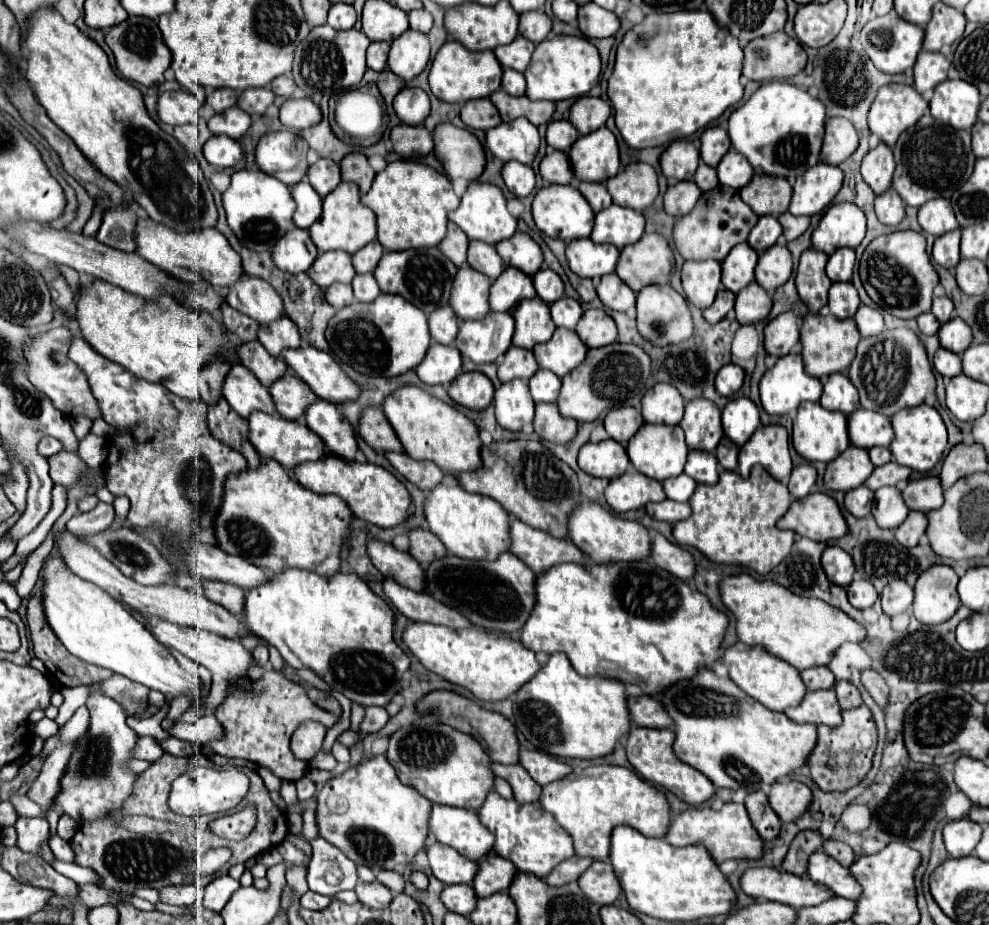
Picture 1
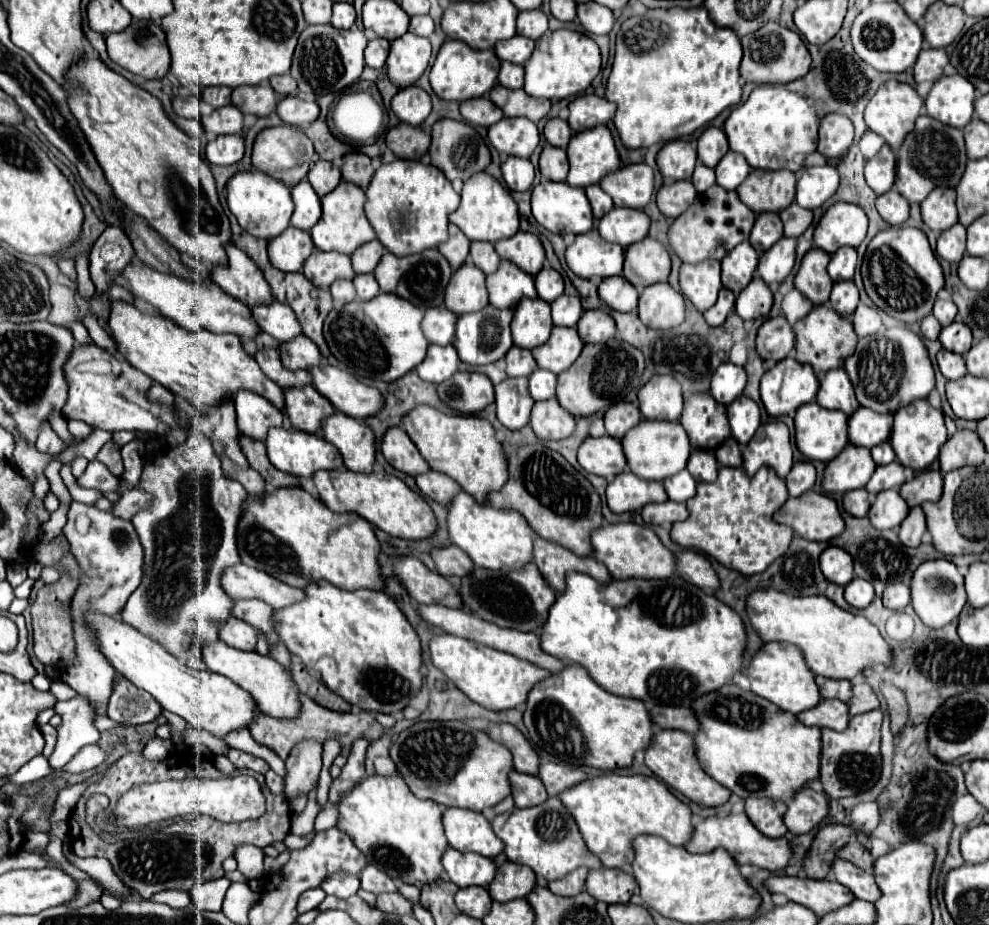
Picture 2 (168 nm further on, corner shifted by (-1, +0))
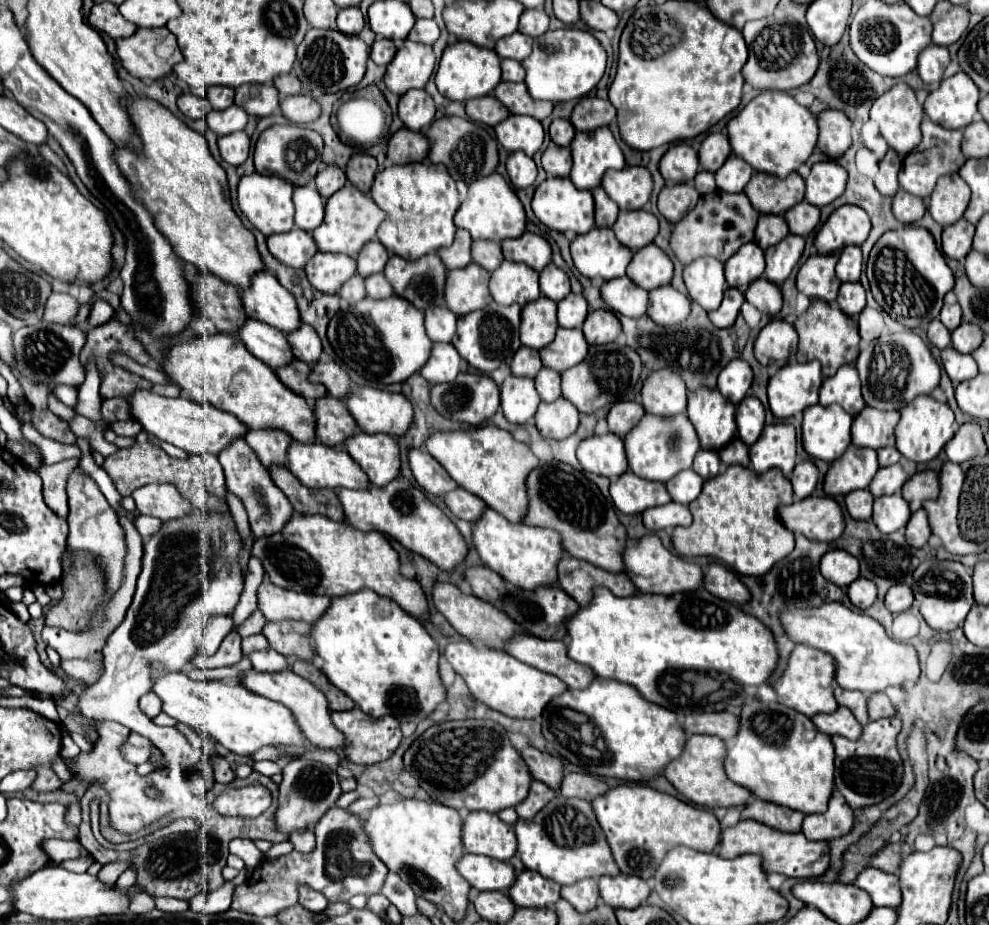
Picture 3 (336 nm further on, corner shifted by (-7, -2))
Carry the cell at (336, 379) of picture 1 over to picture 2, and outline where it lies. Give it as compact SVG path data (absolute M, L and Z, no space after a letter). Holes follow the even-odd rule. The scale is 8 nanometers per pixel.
M329 363L313 367L311 375L315 389L323 393L337 411L353 419L373 417L373 413L381 413L381 405L385 405L385 399L375 387L357 381L347 371L331 367Z

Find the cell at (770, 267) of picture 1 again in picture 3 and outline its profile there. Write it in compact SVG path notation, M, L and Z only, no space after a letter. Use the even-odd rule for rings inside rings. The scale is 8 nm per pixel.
M787 235L787 239L783 239L781 243L769 247L765 251L765 261L767 261L765 277L771 283L781 285L791 275L797 261L801 259L803 247L805 247L805 239L799 235Z

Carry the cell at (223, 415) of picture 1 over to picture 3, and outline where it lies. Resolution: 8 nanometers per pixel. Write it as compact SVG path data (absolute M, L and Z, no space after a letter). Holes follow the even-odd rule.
M275 465L269 469L273 483L287 495L291 501L293 509L299 513L327 513L335 521L345 521L343 519L343 509L337 501L337 495L333 489L307 489L305 485L287 471L285 465Z

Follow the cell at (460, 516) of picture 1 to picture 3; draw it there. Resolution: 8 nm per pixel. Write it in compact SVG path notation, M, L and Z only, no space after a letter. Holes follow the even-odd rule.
M491 507L473 523L473 547L483 565L499 573L515 587L539 587L539 583L557 583L557 563L563 555L559 533L553 529L531 527L525 523L509 523L499 517Z

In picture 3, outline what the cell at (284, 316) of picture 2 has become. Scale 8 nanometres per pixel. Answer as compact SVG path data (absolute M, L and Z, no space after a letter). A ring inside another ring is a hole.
M301 323L299 329L287 333L287 343L289 343L293 355L309 365L319 361L319 357L321 357L319 335L307 323Z

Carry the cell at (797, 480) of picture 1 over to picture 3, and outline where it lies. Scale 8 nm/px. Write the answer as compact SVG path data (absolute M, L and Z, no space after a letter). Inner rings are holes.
M801 461L801 463L797 463L797 467L793 469L793 475L791 475L795 499L809 497L811 491L815 489L817 481L819 481L819 469L815 467L813 461Z

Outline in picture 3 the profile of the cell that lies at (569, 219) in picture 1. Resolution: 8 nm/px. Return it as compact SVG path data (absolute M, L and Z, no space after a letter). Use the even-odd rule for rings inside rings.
M545 179L533 195L533 213L537 219L547 225L549 229L555 229L559 233L573 231L573 233L587 233L595 227L595 215L593 215L593 195L591 191L579 191L569 179Z

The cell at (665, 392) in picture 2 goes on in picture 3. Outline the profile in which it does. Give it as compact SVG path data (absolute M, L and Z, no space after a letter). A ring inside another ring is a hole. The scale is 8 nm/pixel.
M653 371L643 383L641 397L645 411L651 415L671 417L685 413L687 407L687 389L673 371Z

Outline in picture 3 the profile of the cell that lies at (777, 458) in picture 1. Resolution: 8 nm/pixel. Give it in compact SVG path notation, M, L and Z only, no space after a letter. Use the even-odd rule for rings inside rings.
M765 425L763 435L749 447L751 467L755 469L755 473L777 467L785 477L789 477L795 467L795 443L797 439L793 425Z

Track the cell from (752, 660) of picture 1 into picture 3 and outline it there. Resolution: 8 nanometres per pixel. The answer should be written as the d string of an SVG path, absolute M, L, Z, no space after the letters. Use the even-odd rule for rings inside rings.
M797 645L787 661L787 667L779 679L773 681L773 689L777 693L777 701L807 715L813 717L817 713L829 713L835 711L837 701L833 697L831 689L833 681L833 661L827 653L819 649L811 649L807 645Z

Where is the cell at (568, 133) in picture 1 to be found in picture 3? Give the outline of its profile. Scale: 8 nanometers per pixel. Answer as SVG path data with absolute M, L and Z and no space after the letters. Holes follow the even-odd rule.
M553 119L551 127L549 127L549 135L555 145L569 147L569 143L575 137L575 127L567 119Z

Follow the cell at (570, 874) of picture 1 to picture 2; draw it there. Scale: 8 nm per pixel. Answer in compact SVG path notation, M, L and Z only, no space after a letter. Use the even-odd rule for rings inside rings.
M579 867L573 873L565 875L563 879L557 881L549 881L549 889L561 897L575 897L577 893L581 893L585 889L585 879L587 879L589 869L587 867Z

